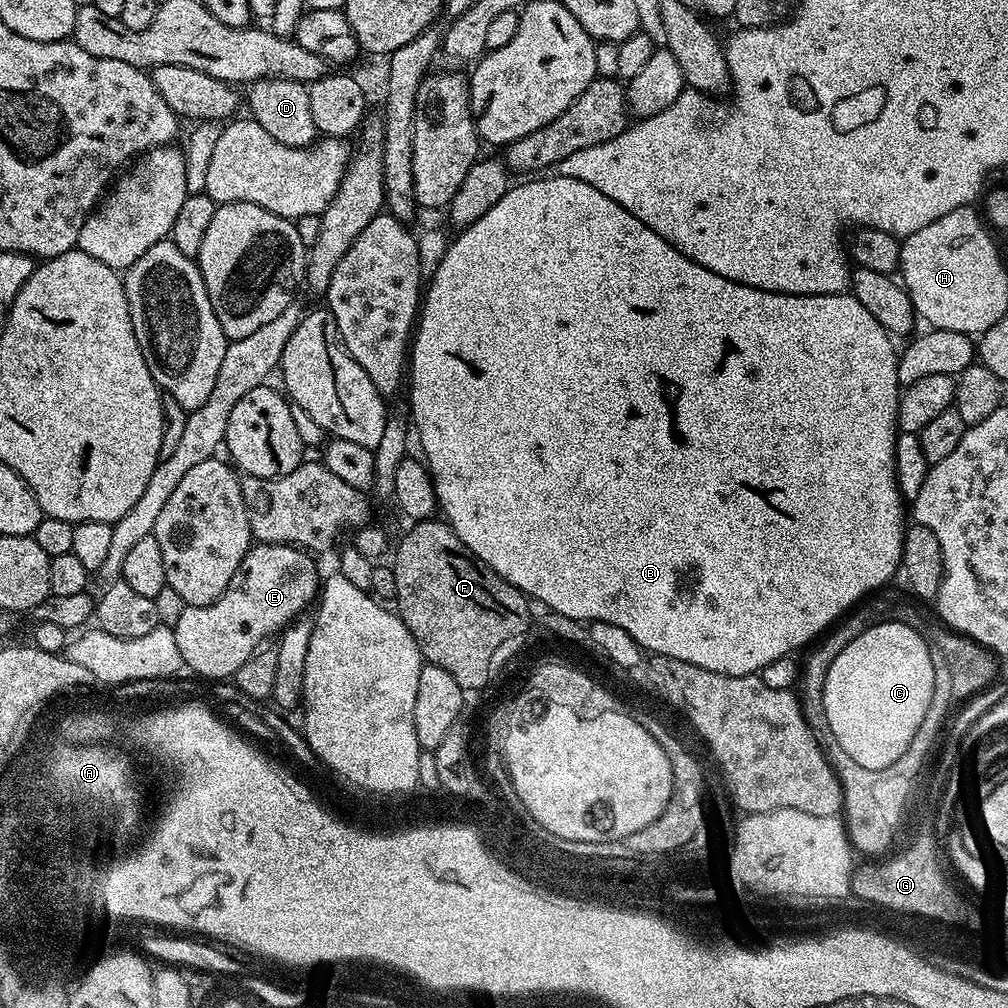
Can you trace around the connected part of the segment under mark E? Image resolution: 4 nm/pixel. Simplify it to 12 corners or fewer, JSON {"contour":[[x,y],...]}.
{"contour":[[257,543],[174,631],[198,675],[235,677],[313,607],[315,560]]}

